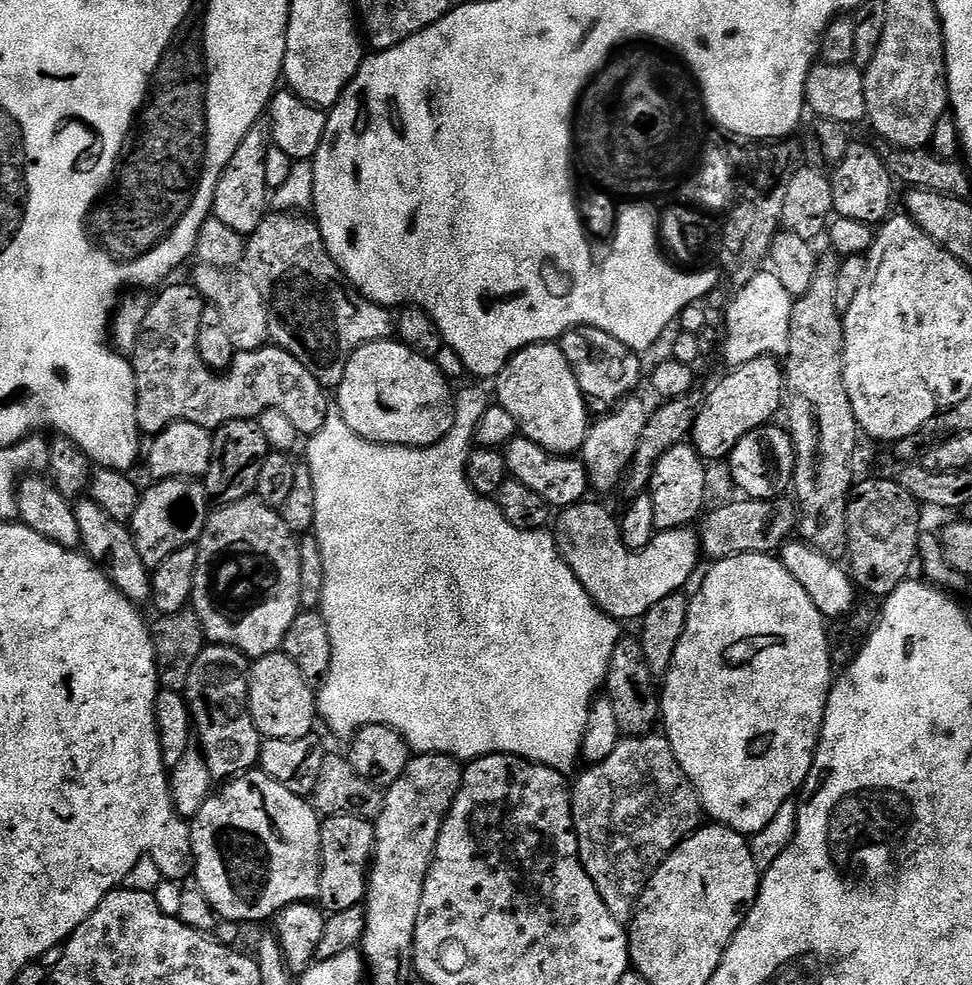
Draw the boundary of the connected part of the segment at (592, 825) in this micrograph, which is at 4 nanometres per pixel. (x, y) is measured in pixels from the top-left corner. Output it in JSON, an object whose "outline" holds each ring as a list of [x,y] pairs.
{"outline":[[[645,734],[635,738],[621,739],[614,750],[614,754],[610,754],[610,758],[585,767],[585,769],[585,772],[577,778],[576,784],[574,780],[570,788],[572,798],[572,826],[576,830],[576,841],[580,847],[580,862],[584,866],[586,874],[594,882],[594,886],[606,906],[606,910],[610,910],[610,914],[615,920],[628,922],[631,921],[632,914],[635,912],[637,904],[640,903],[640,896],[644,893],[644,887],[648,884],[649,880],[651,880],[654,873],[656,873],[656,869],[659,868],[660,863],[662,863],[682,841],[701,827],[702,821],[700,821],[700,816],[702,817],[702,805],[700,797],[697,796],[696,789],[693,788],[692,783],[688,781],[687,776],[684,775],[684,771],[680,769],[680,764],[674,758],[672,747],[668,745],[667,739],[660,734]]]}

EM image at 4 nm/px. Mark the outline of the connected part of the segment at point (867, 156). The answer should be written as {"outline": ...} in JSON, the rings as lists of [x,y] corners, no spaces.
{"outline":[[[853,143],[840,164],[831,169],[830,179],[832,181],[832,210],[839,219],[876,226],[887,220],[893,211],[894,177],[891,167],[886,160],[883,160],[878,153],[871,152],[866,145]]]}

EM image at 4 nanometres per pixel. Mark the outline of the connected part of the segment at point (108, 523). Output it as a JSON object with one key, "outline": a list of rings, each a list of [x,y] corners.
{"outline":[[[84,498],[75,505],[78,530],[83,551],[97,565],[102,566],[109,580],[125,598],[137,606],[147,605],[152,598],[152,578],[150,569],[142,564],[134,546],[134,538],[127,523],[110,518],[104,510],[90,498]]]}

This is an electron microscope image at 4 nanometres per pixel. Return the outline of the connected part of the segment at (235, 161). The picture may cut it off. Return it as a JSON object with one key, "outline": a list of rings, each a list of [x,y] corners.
{"outline":[[[264,126],[251,128],[246,138],[242,138],[242,146],[234,150],[234,158],[230,158],[226,170],[222,170],[222,178],[218,178],[218,186],[214,190],[211,215],[222,222],[222,226],[230,226],[230,230],[245,238],[258,230],[270,208],[270,189],[265,179],[269,151],[269,129]]]}

